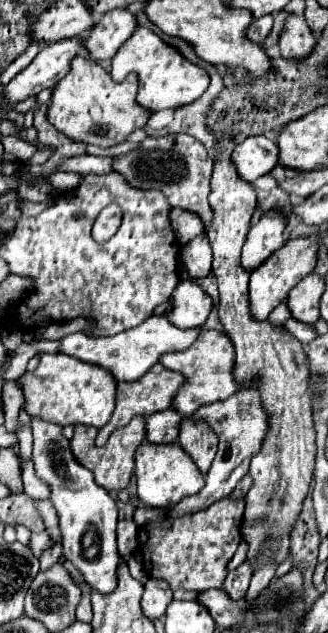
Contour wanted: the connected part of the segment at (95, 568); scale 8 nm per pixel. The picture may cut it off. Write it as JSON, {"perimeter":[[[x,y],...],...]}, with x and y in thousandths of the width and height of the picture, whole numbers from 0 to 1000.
{"perimeter":[[[107,662],[95,665],[95,671],[107,690],[107,747],[155,766],[155,795],[180,810],[180,833],[192,845],[192,877],[247,902],[259,921],[271,921],[277,930],[308,940],[332,940],[357,927],[357,896],[369,889],[351,855],[357,798],[314,769],[290,766],[277,744],[216,725],[210,697],[186,687],[180,671]]]}

